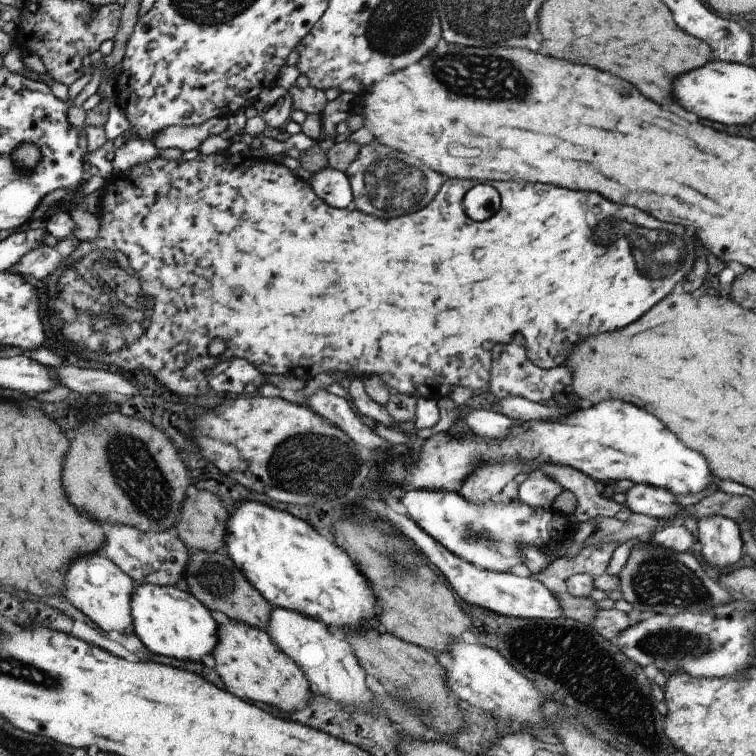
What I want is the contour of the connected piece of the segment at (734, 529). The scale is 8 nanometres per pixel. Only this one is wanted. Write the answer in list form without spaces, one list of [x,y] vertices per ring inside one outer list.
[[[708,516],[698,520],[699,554],[716,568],[728,568],[738,562],[745,545],[739,524],[728,516]]]

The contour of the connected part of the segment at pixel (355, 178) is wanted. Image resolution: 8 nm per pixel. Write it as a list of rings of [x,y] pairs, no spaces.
[[[378,142],[360,148],[345,176],[353,193],[352,207],[362,213],[374,214],[374,217],[380,219],[396,218],[421,210],[436,197],[444,182],[438,172],[424,166],[418,158],[382,146]]]

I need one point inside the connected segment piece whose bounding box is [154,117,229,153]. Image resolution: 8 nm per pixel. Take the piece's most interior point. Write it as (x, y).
(185, 139)

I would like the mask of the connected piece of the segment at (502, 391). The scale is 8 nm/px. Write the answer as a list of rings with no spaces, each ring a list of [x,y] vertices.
[[[516,335],[512,342],[494,346],[490,355],[491,368],[489,369],[490,379],[485,395],[478,399],[479,405],[485,405],[486,401],[504,398],[524,398],[530,402],[540,403],[550,400],[557,394],[569,391],[572,383],[572,372],[570,366],[559,365],[552,369],[540,369],[528,358],[525,348],[525,340],[522,336]]]

